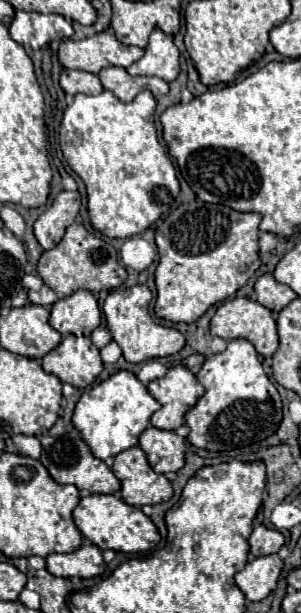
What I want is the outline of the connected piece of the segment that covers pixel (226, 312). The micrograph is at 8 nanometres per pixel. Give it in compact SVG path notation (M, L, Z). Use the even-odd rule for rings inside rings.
M229 299L229 301L223 301L213 319L211 319L211 335L215 337L221 337L225 341L231 341L231 339L247 339L253 343L253 347L257 349L257 353L261 357L271 357L275 351L277 351L277 345L279 345L279 337L277 337L277 323L273 319L273 313L263 307L261 303L253 303L249 299Z

